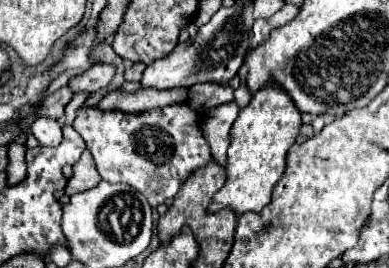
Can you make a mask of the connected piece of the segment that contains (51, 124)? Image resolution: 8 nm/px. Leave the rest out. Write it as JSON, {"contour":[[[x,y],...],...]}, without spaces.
{"contour":[[[38,117],[32,123],[30,131],[40,141],[40,145],[46,145],[46,147],[56,147],[62,141],[62,125],[50,117]]]}

